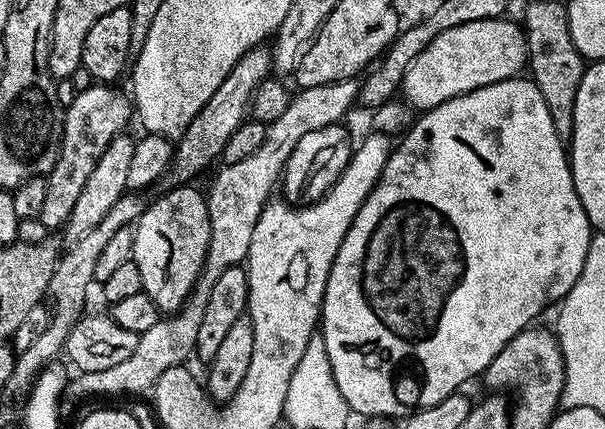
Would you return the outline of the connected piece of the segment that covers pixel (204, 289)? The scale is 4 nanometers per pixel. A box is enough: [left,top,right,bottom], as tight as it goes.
[67,79,359,396]

